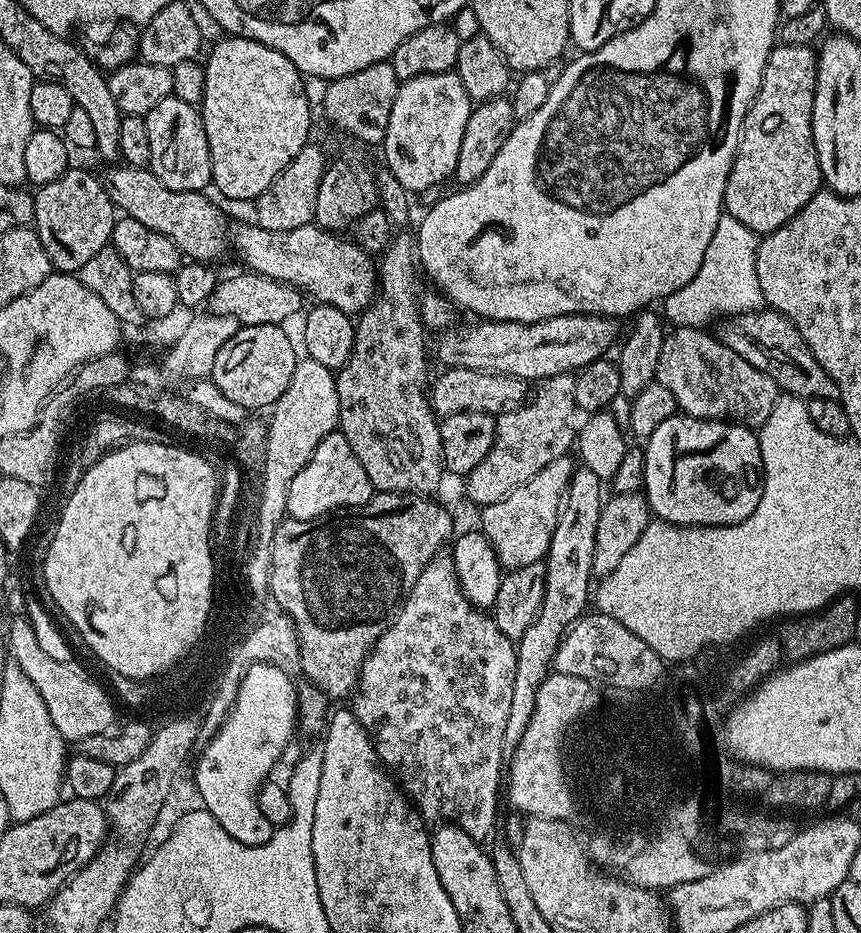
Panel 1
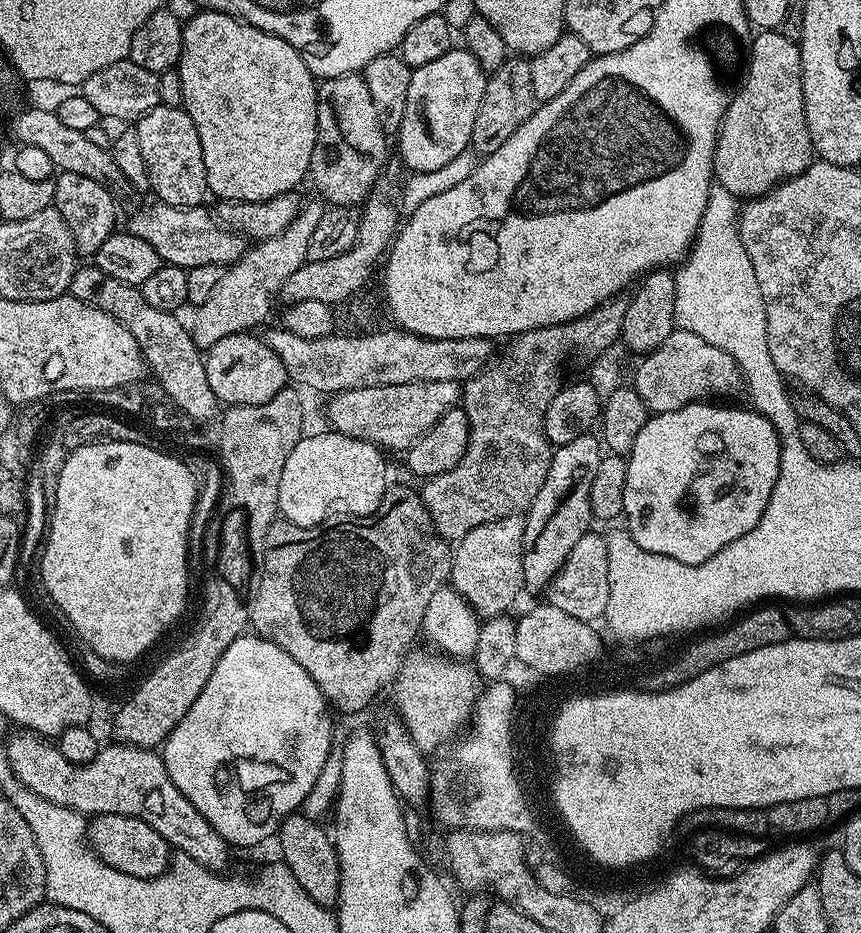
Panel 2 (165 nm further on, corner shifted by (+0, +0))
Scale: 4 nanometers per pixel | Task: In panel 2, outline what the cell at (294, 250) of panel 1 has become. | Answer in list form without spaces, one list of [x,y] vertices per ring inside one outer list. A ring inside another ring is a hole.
[[[152,202],[149,208],[136,212],[129,218],[126,230],[154,246],[161,261],[179,268],[194,266],[218,266],[233,264],[246,251],[245,237],[224,227],[207,207],[175,208],[169,204]]]

